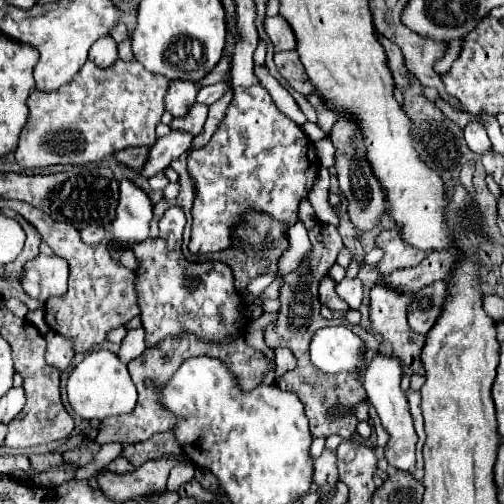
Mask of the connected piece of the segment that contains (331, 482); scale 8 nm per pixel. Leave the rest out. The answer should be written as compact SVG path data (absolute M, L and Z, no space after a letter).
M323 451L319 459L313 461L313 483L317 485L317 493L319 493L319 499L327 497L331 489L335 489L337 481L339 481L339 475L337 475L337 457L335 457L335 451Z

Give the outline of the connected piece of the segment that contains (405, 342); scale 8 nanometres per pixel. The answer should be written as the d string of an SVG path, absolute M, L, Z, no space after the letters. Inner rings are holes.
M381 281L371 289L371 329L379 333L385 341L391 343L393 347L393 357L399 357L405 369L411 369L413 373L423 373L421 365L421 349L425 345L425 335L413 333L407 325L407 305L411 303L413 295L401 295L393 293L393 289L385 287Z

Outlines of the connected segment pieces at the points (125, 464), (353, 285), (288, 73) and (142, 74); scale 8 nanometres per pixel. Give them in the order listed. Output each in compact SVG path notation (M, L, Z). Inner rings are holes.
M117 457L115 461L111 461L105 467L105 471L111 471L111 473L129 473L129 471L135 471L135 467L129 461L125 461L123 457Z
M343 279L341 283L337 283L337 295L343 297L343 301L351 307L351 309L359 309L361 299L363 299L363 285L361 281L355 279Z
M297 51L275 53L273 61L275 61L275 65L277 65L277 71L287 79L287 83L289 83L297 93L301 93L301 95L315 93L313 85L307 81L307 75L305 75L305 69L301 67L301 61L299 61Z
M117 59L107 69L87 61L73 81L61 89L53 93L31 91L27 99L29 119L23 127L15 159L23 169L87 165L125 147L151 147L157 139L155 127L165 111L163 97L167 87L167 77L147 71L135 59Z

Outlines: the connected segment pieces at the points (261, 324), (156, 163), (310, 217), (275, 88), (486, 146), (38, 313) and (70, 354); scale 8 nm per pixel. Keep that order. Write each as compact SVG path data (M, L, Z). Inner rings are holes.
M263 312L263 314L254 322L247 326L245 340L252 348L261 351L268 359L274 360L274 352L269 349L264 340L264 329L267 325L274 322L278 313Z
M171 131L169 135L159 137L157 143L149 149L147 163L143 165L143 169L139 171L139 175L143 175L143 177L149 179L149 177L165 171L171 161L175 161L181 153L189 151L191 141L193 141L193 135L181 133L181 131Z
M303 199L299 205L299 218L303 221L307 230L316 224L314 216L314 210L308 199Z
M255 67L255 75L261 79L261 85L271 93L275 105L279 107L281 113L285 113L291 121L295 121L299 127L307 123L307 117L301 113L301 109L297 107L295 99L289 95L289 91L285 87L279 85L277 79L273 79L265 67Z
M469 123L465 127L465 141L467 141L469 149L477 155L485 155L485 153L493 151L493 145L487 137L487 131L483 129L481 123Z
M43 307L35 309L35 311L29 311L27 313L27 321L31 321L31 325L35 325L41 333L49 331L49 327L45 325L45 311L43 311Z
M49 331L49 333L45 335L45 341L47 341L45 361L47 361L51 367L55 367L55 369L65 371L65 369L71 365L73 357L75 357L73 343L71 343L67 337L63 337L63 335L59 335L59 333L53 333L53 331Z

